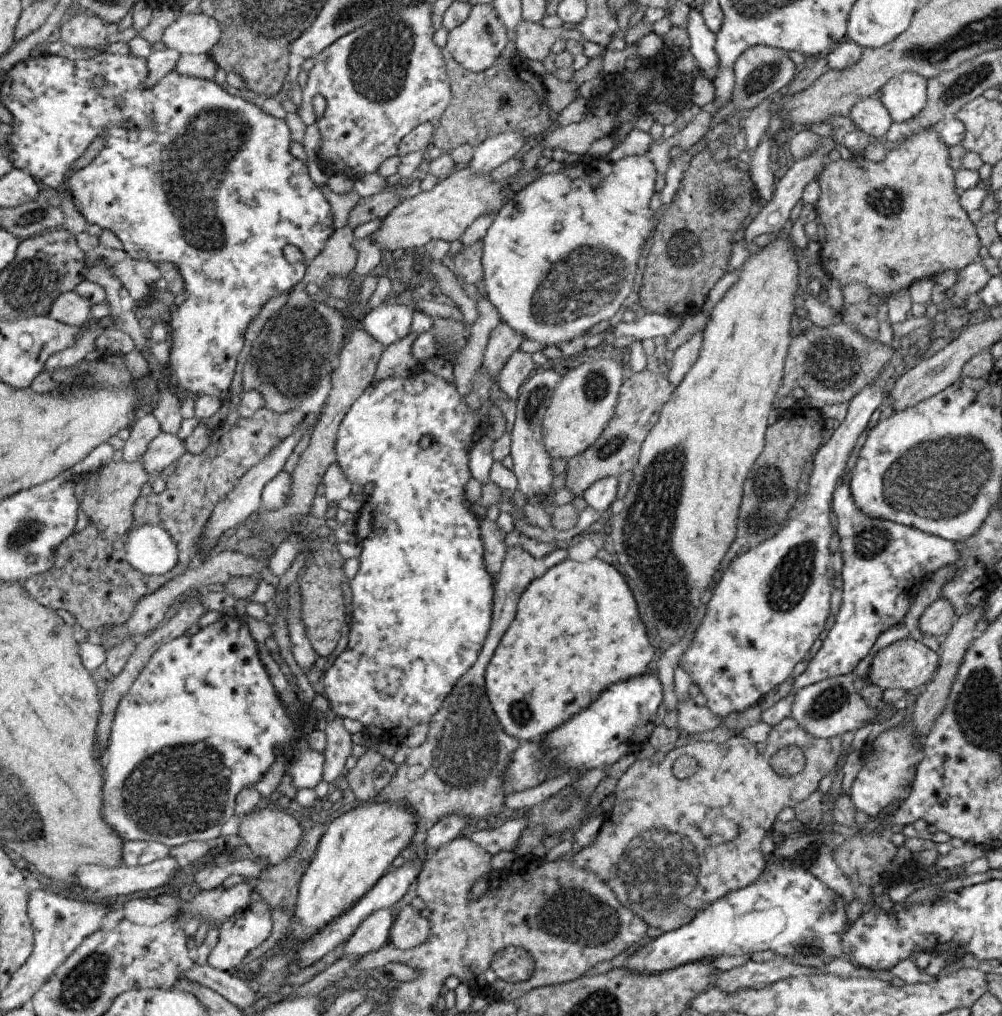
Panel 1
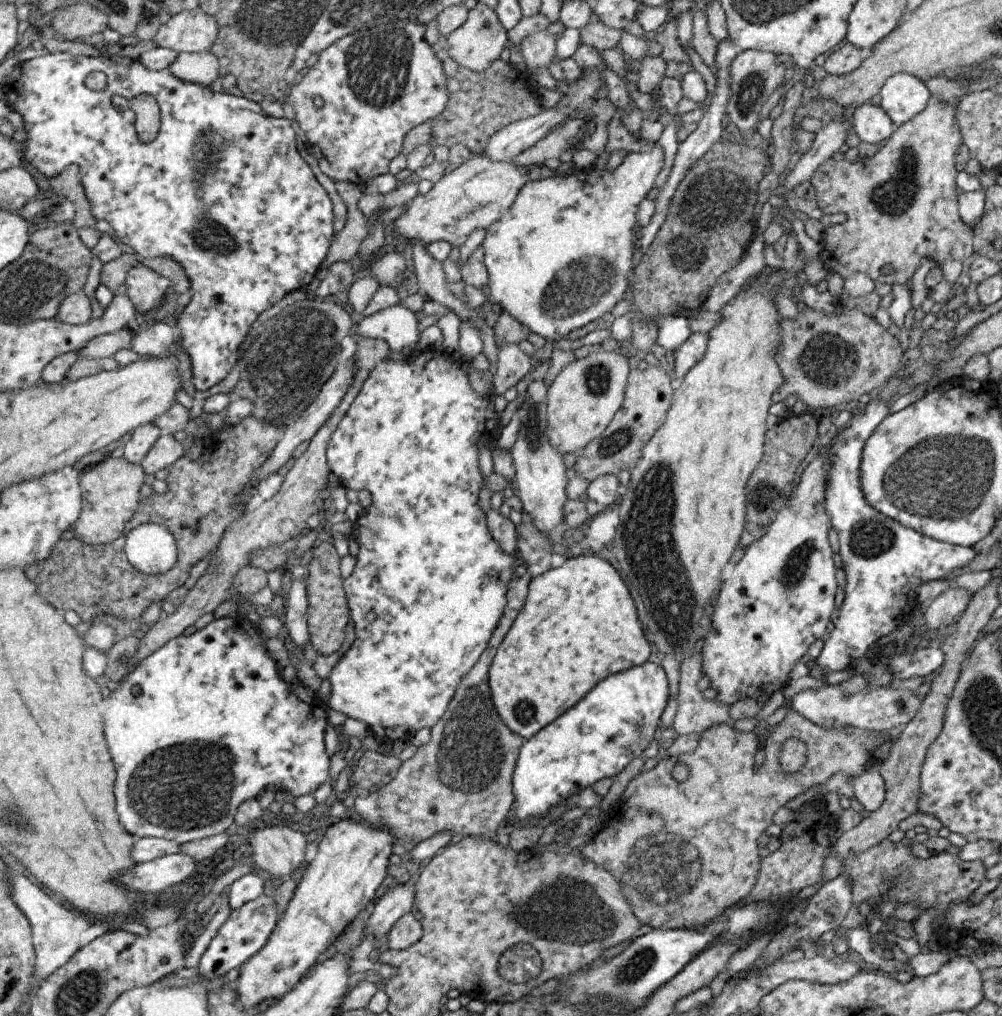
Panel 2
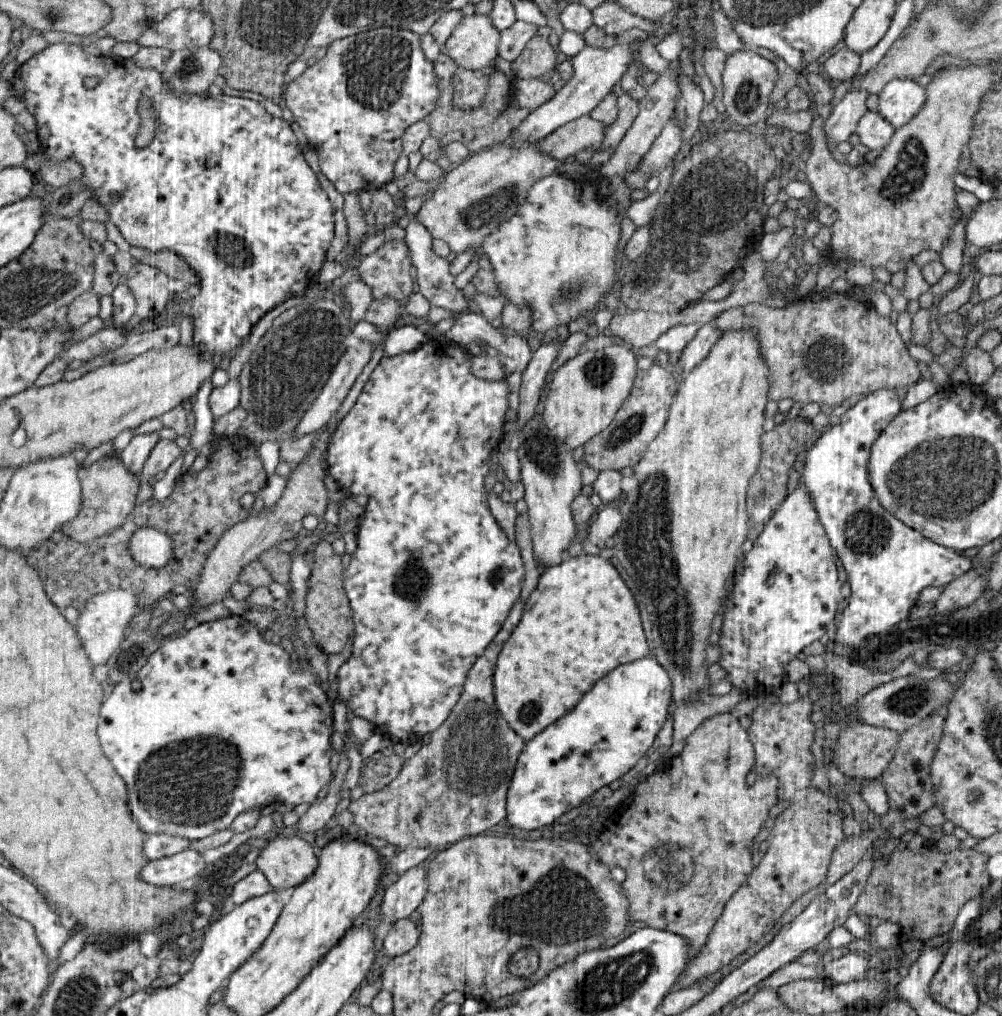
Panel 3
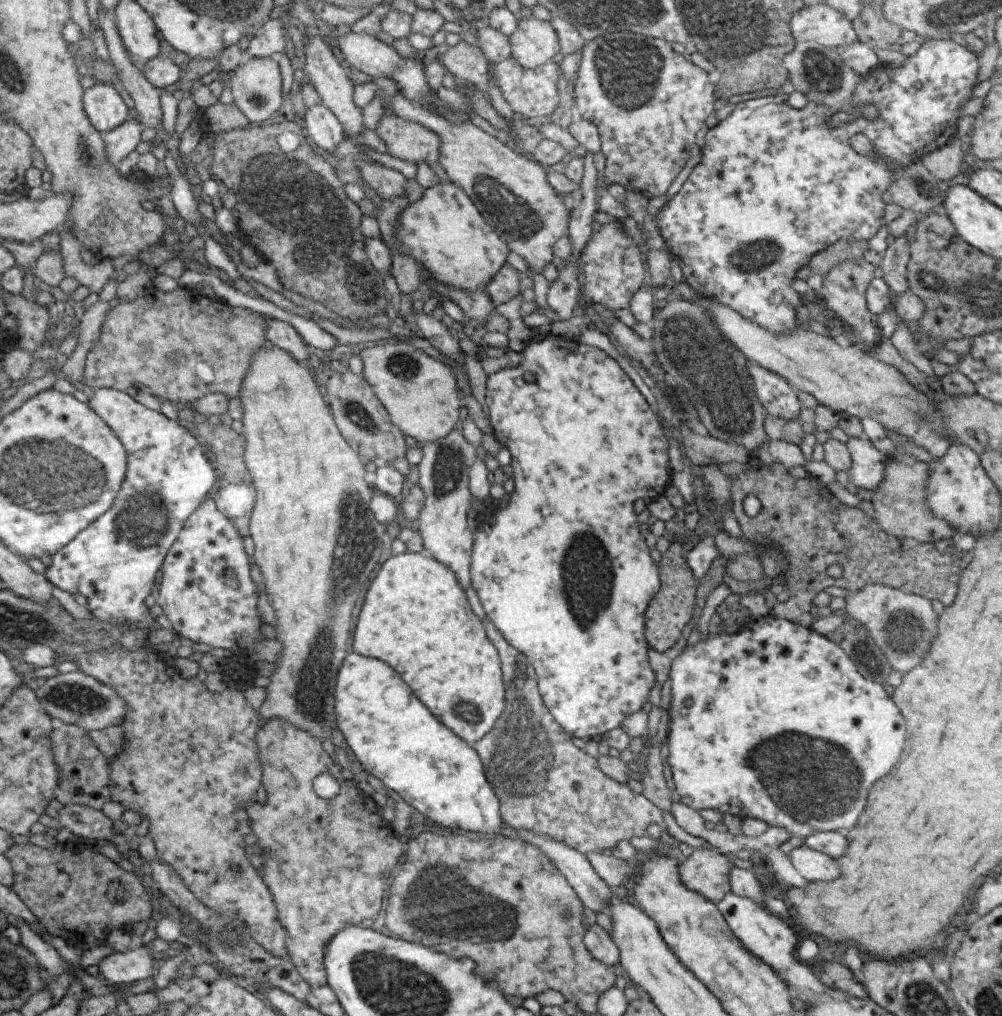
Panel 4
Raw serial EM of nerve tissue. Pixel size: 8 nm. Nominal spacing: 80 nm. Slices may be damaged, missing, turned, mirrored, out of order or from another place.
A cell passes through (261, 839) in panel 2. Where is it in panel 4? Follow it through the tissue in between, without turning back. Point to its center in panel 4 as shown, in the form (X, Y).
(705, 872)

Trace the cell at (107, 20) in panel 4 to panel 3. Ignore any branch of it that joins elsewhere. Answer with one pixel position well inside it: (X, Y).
(846, 114)

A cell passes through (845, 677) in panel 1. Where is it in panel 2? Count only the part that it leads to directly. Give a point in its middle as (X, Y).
(828, 708)

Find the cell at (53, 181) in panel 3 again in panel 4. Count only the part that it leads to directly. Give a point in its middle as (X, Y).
(944, 163)

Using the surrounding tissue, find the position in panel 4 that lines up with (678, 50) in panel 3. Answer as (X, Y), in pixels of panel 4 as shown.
(323, 50)

